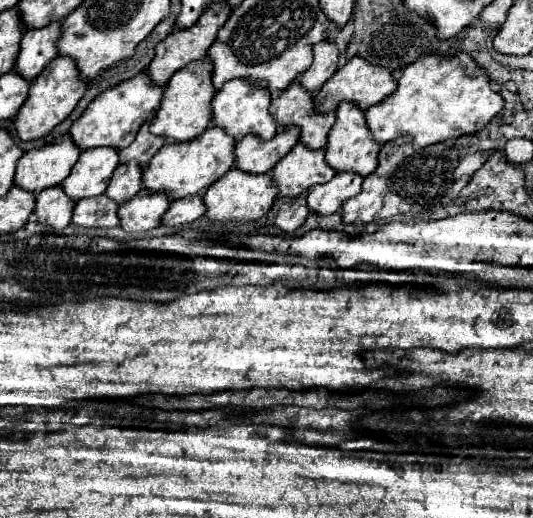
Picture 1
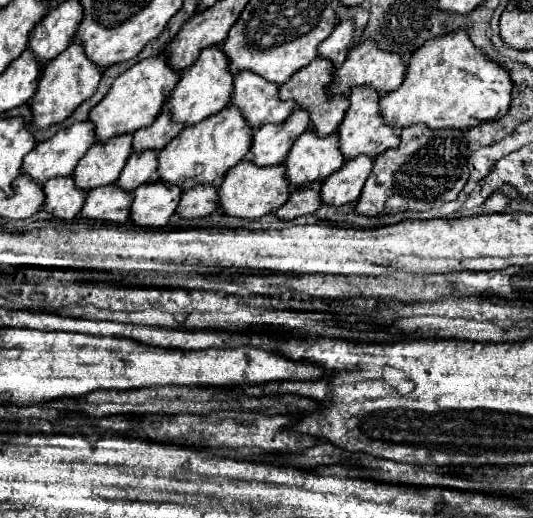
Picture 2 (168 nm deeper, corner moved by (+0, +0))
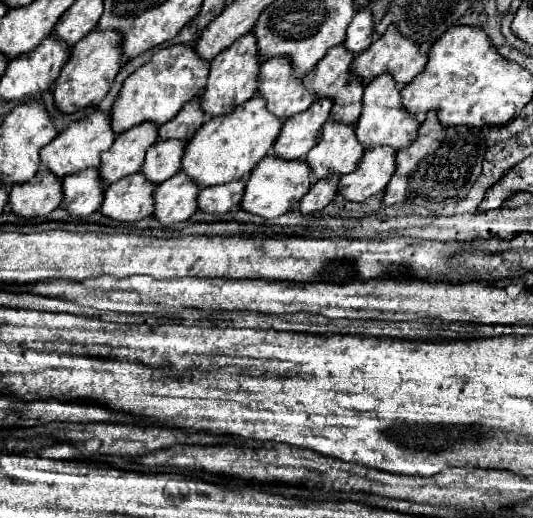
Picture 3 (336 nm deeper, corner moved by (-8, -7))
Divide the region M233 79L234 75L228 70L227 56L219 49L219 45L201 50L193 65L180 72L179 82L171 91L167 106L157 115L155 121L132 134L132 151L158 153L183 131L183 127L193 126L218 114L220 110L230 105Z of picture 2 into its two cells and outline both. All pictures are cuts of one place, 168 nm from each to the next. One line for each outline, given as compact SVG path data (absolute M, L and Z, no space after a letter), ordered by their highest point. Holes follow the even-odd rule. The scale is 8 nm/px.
M209 46L201 50L193 65L180 72L179 82L171 91L167 101L171 118L184 127L193 126L218 114L230 105L234 75L228 70L228 59L218 46Z
M165 106L151 125L147 125L146 128L139 128L132 134L132 151L154 151L158 153L183 131L183 127L183 124L177 123L171 118L170 109Z

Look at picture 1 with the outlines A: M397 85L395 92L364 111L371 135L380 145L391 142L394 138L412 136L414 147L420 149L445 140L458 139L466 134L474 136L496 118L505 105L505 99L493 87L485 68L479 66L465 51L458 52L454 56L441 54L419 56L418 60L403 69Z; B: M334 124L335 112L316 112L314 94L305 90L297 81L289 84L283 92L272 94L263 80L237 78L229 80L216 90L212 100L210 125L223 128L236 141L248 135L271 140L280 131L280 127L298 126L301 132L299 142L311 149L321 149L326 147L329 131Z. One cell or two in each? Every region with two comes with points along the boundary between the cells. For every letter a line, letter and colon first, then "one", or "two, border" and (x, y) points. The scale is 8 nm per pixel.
A: one
B: two, border (273, 94), (268, 109), (280, 126)

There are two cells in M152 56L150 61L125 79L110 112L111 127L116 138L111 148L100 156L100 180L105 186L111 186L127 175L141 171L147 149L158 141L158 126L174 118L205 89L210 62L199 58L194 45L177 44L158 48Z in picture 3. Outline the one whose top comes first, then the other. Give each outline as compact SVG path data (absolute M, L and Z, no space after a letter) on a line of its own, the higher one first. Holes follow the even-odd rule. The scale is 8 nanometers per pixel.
M177 44L158 48L150 61L131 73L119 92L110 112L111 127L116 135L131 130L139 123L152 122L163 126L194 97L199 97L205 89L210 71L210 62L199 58L194 45Z
M152 122L139 123L131 130L116 135L115 142L100 156L100 180L111 186L127 175L141 171L147 149L158 141L158 126Z

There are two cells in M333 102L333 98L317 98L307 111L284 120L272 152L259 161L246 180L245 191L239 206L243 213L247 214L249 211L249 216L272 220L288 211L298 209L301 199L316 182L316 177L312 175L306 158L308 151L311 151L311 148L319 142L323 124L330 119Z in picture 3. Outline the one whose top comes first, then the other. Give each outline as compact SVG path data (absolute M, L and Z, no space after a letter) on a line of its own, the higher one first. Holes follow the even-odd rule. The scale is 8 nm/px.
M317 98L307 111L284 120L271 153L288 161L306 160L308 151L319 142L323 124L330 119L333 102L333 98Z
M270 153L259 161L246 180L239 209L245 214L249 211L249 216L258 216L266 220L276 219L288 211L297 210L301 199L309 192L314 182L316 182L316 177L312 175L312 170L306 160L288 161Z

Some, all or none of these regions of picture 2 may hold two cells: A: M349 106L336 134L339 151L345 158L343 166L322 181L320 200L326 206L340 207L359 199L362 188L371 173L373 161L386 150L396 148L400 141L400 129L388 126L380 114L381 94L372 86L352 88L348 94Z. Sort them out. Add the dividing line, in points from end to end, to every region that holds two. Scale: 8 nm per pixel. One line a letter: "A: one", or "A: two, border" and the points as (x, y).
A: two, border (374, 160), (368, 155), (361, 154), (345, 161)

